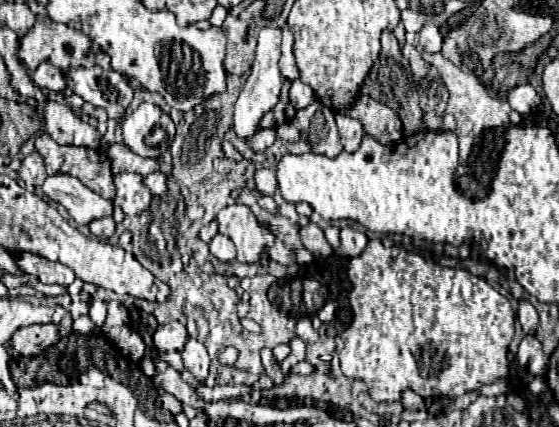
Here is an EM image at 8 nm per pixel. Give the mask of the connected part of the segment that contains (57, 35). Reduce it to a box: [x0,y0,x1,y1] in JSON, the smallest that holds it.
[18,17,110,73]

